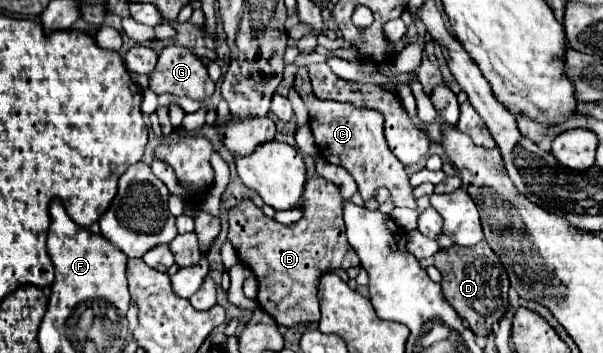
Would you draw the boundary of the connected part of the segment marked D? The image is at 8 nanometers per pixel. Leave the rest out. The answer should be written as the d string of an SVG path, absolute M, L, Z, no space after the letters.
M482 241L476 247L452 245L450 249L440 249L434 255L434 267L442 273L440 285L446 301L468 323L468 327L476 335L486 337L488 333L492 333L496 323L508 309L508 275L490 245Z

